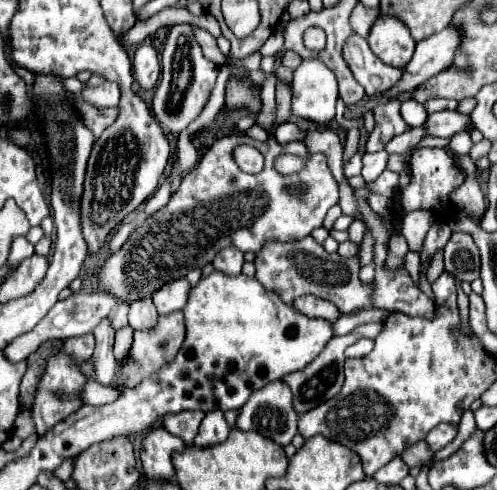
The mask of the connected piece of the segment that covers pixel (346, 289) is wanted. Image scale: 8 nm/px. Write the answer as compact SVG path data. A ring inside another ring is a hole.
M306 236L296 242L268 242L254 260L256 280L266 288L276 292L286 304L292 304L302 294L314 294L318 298L326 298L334 302L344 314L352 314L356 310L368 308L372 302L372 286L360 280L360 254L348 260L340 258L340 254L328 254L312 236Z

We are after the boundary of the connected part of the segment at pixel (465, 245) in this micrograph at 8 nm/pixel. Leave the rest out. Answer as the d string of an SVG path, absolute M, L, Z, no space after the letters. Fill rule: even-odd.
M452 234L450 242L444 248L446 272L454 274L460 280L472 282L480 276L480 252L470 234Z

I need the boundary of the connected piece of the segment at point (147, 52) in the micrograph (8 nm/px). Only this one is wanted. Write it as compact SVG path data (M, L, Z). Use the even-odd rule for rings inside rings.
M140 46L132 60L134 78L140 82L144 90L150 90L158 84L160 78L160 62L156 58L156 50L152 46Z

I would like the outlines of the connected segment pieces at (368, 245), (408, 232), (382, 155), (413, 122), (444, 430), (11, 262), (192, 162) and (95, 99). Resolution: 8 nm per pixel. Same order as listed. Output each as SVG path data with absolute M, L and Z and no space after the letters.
M366 230L366 240L362 244L362 258L364 262L362 264L368 264L368 262L374 261L374 239L372 238L370 230Z
M414 210L414 212L408 212L404 216L401 234L407 240L410 251L420 251L426 237L426 232L434 224L434 220L436 220L434 214L428 212L428 210Z
M374 152L374 154L364 154L364 168L362 168L362 178L366 182L374 182L382 170L386 168L386 160L388 160L388 152Z
M416 100L404 102L402 108L400 108L400 112L402 112L402 118L404 118L410 126L422 126L422 124L426 122L426 118L428 118L424 106L422 106L420 102L416 102Z
M440 424L440 426L436 426L436 428L432 428L432 430L428 432L426 442L428 442L428 446L430 446L434 452L438 452L438 450L442 450L444 446L448 446L448 444L456 438L456 434L458 434L458 426Z
M16 238L12 242L12 250L10 250L10 256L8 256L8 266L14 270L22 260L30 258L34 254L34 246L26 240L26 238Z
M184 130L179 135L177 143L177 161L173 166L171 175L172 194L177 191L181 183L181 175L192 170L197 163L197 150L189 137L190 135L184 133Z
M104 82L102 86L96 86L96 88L84 86L82 98L96 108L112 108L112 106L118 106L120 102L120 90L114 82Z

